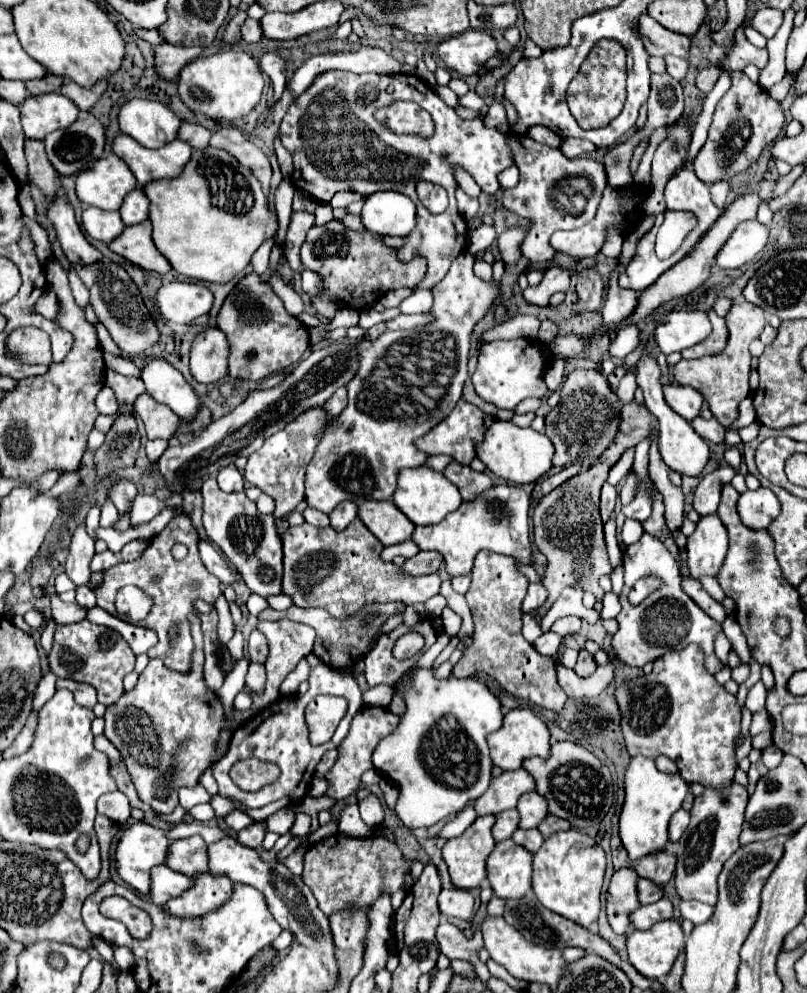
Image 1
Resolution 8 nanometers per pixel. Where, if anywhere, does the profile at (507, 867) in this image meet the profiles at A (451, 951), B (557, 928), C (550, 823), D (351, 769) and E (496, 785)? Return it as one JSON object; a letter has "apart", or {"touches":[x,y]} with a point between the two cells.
{"A":"apart","B":{"touches":[518,897]},"C":"apart","D":"apart","E":"apart"}

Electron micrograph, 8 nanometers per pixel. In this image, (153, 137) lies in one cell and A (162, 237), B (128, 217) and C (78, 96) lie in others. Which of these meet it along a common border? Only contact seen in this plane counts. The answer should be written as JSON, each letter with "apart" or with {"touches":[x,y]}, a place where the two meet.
{"A":"apart","B":"apart","C":"apart"}

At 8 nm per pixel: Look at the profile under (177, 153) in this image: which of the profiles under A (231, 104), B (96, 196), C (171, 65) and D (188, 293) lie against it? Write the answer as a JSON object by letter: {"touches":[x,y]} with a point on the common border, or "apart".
{"A":"apart","B":{"touches":[127,166]},"C":"apart","D":"apart"}

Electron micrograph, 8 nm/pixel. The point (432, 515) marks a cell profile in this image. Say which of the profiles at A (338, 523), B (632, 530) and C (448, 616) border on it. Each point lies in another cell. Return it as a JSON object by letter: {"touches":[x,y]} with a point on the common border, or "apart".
{"A":"apart","B":"apart","C":"apart"}

